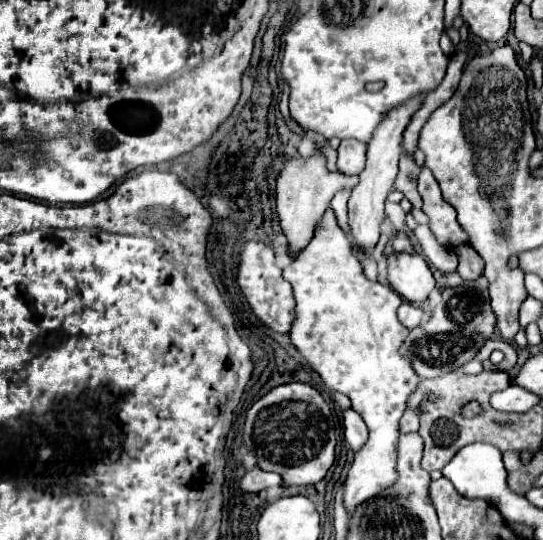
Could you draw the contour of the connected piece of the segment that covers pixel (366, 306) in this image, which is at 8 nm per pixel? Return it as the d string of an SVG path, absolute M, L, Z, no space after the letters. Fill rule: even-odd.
M333 209L323 213L319 227L315 229L313 241L282 273L293 285L297 303L297 321L291 331L291 341L299 353L307 359L309 367L321 377L325 387L345 393L351 399L351 407L363 417L369 427L369 439L361 451L355 451L353 467L345 481L345 507L351 513L359 503L383 493L397 479L395 473L395 443L399 439L399 419L405 413L405 401L415 391L419 377L411 369L411 363L401 357L399 347L409 333L397 319L397 307L401 297L387 285L373 283L365 277L363 265L353 255L351 243L345 231L339 227Z

